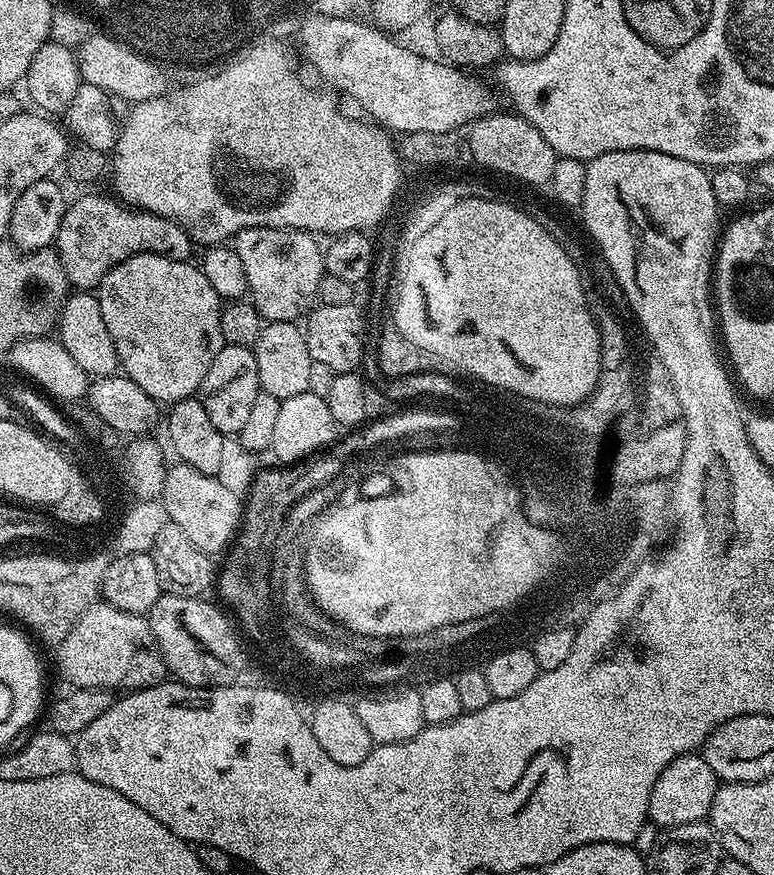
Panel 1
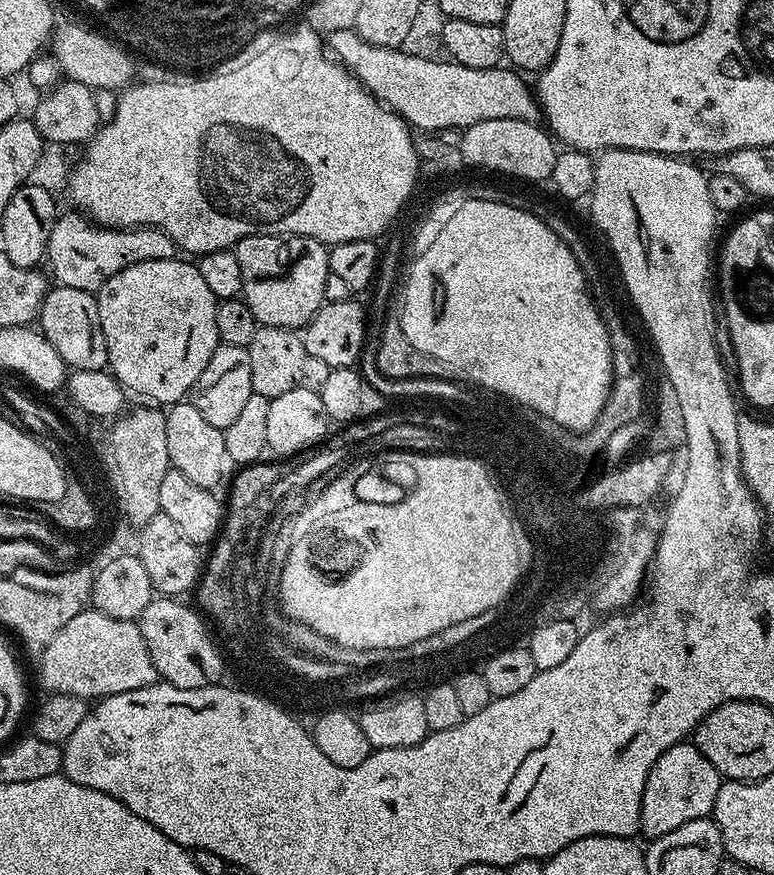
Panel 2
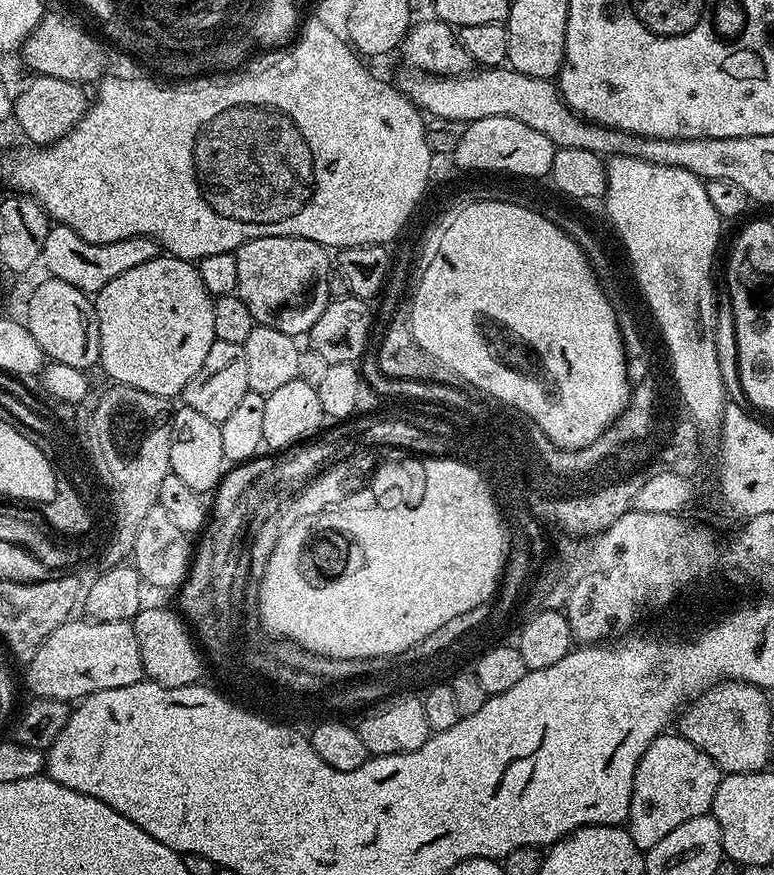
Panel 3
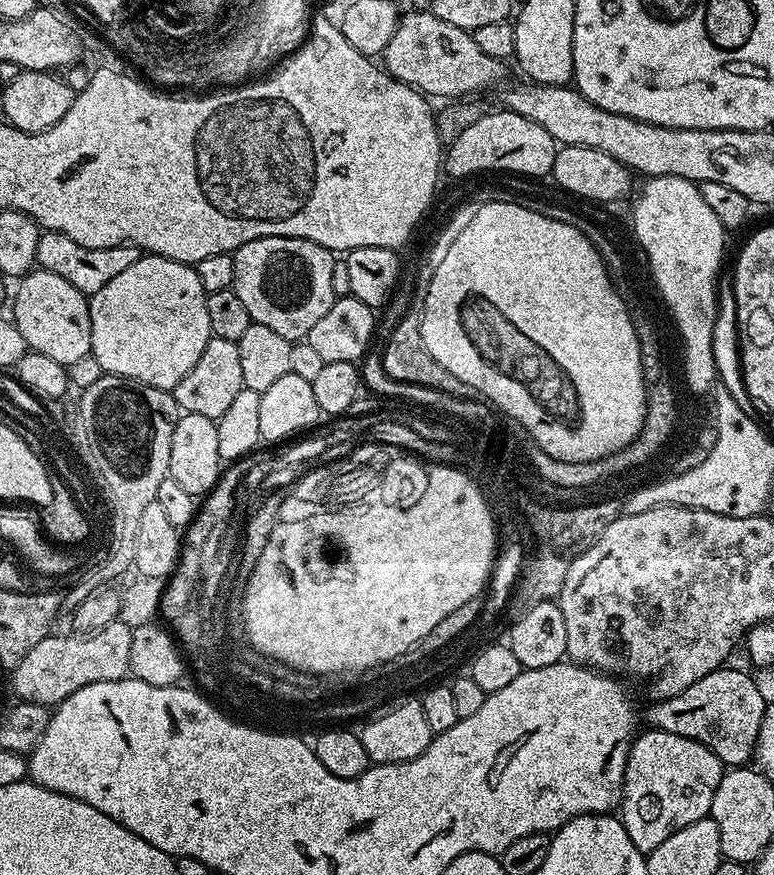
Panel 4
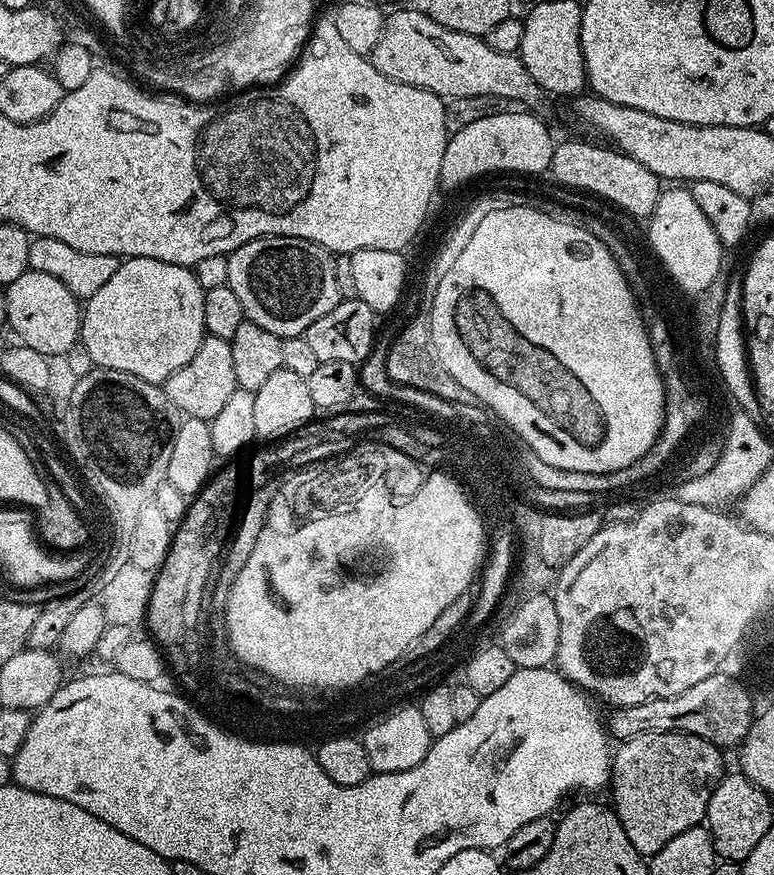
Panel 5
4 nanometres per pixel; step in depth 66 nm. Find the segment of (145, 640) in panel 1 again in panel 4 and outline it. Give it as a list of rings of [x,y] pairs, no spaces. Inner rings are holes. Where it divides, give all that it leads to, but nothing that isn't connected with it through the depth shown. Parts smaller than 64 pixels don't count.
[[[119,618],[110,626],[91,634],[56,635],[43,636],[38,646],[31,648],[18,662],[18,666],[11,669],[12,688],[20,700],[55,706],[82,686],[123,680],[129,675],[132,629]]]

